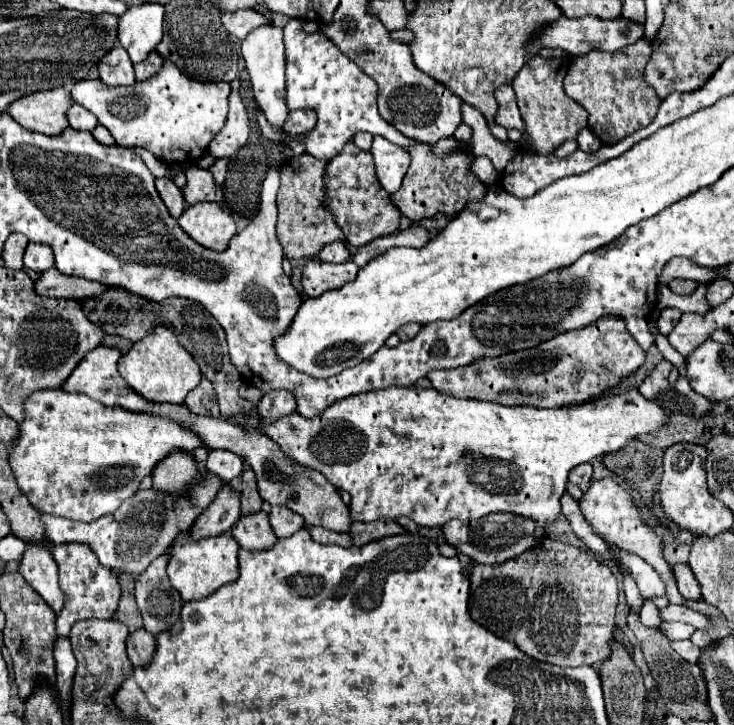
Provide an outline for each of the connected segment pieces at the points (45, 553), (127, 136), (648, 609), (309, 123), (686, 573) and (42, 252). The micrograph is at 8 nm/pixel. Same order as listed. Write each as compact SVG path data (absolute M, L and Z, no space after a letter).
M26 541L18 573L56 613L62 609L64 593L58 587L58 565L44 543L38 545L36 541Z
M170 61L162 65L156 77L150 77L148 81L138 81L132 87L108 87L100 79L96 81L84 79L72 87L72 99L98 117L98 123L104 125L116 139L116 145L144 147L166 163L194 163L206 153L208 143L226 121L228 95L230 95L230 85L226 81L214 81L214 83L194 81L186 77L176 65L170 65Z
M644 601L642 611L640 611L640 619L642 619L642 625L646 625L646 627L658 627L662 623L660 609L654 605L654 601Z
M300 109L300 111L290 111L288 121L284 123L284 131L300 135L310 131L314 125L316 125L316 113L308 109Z
M678 563L672 567L674 569L674 577L678 581L678 589L682 593L682 597L688 597L688 599L700 599L700 585L690 569L690 565L686 563Z
M28 243L26 253L24 253L24 269L44 273L50 267L54 267L52 249L48 245L44 245L44 243Z

